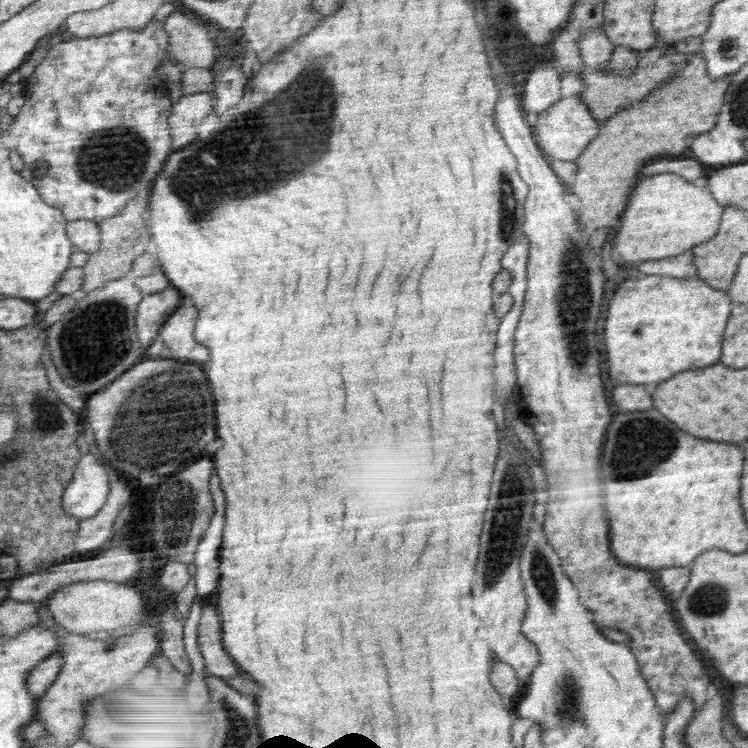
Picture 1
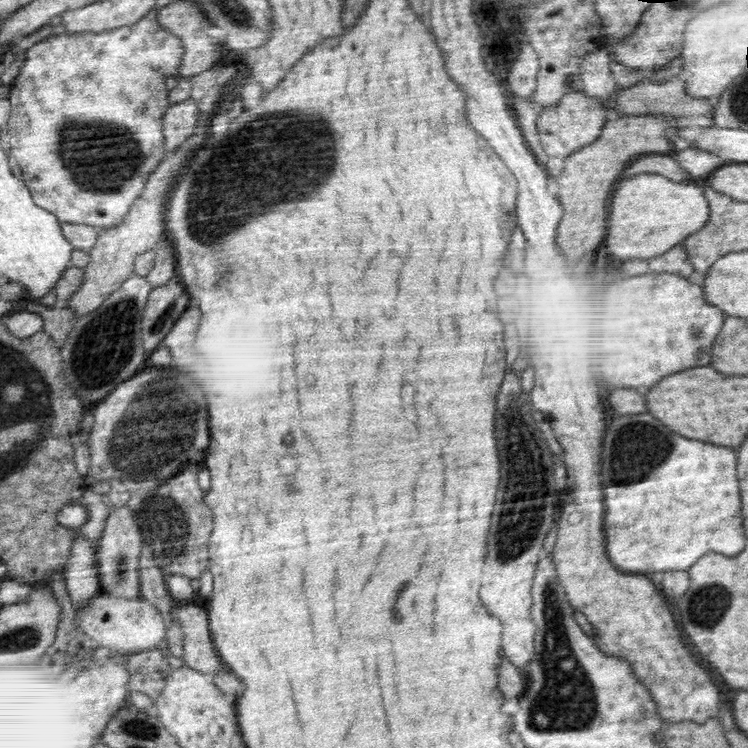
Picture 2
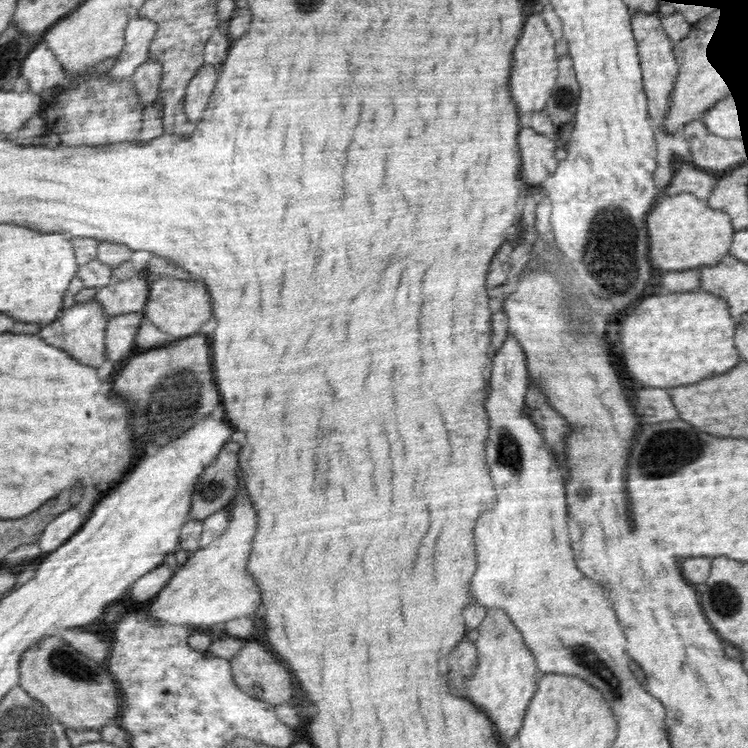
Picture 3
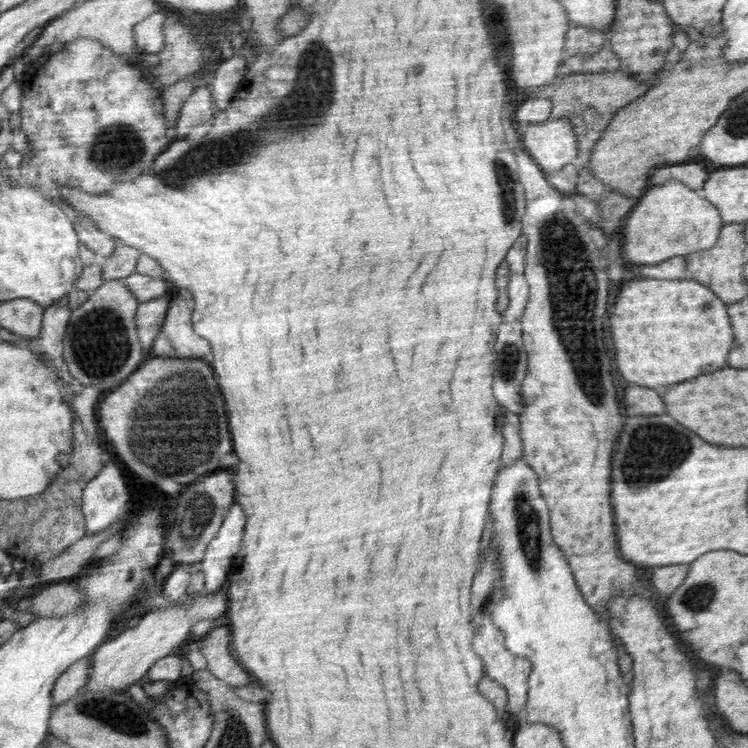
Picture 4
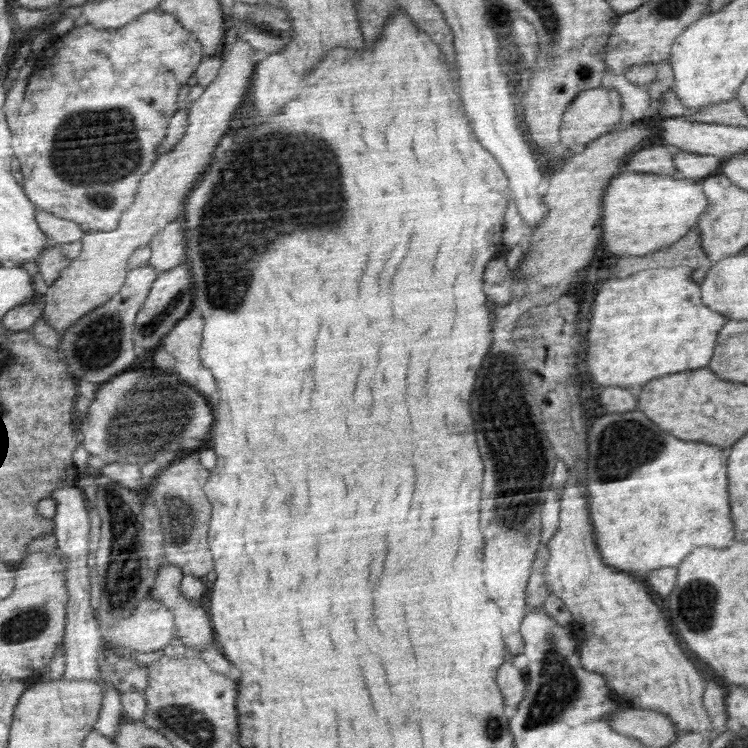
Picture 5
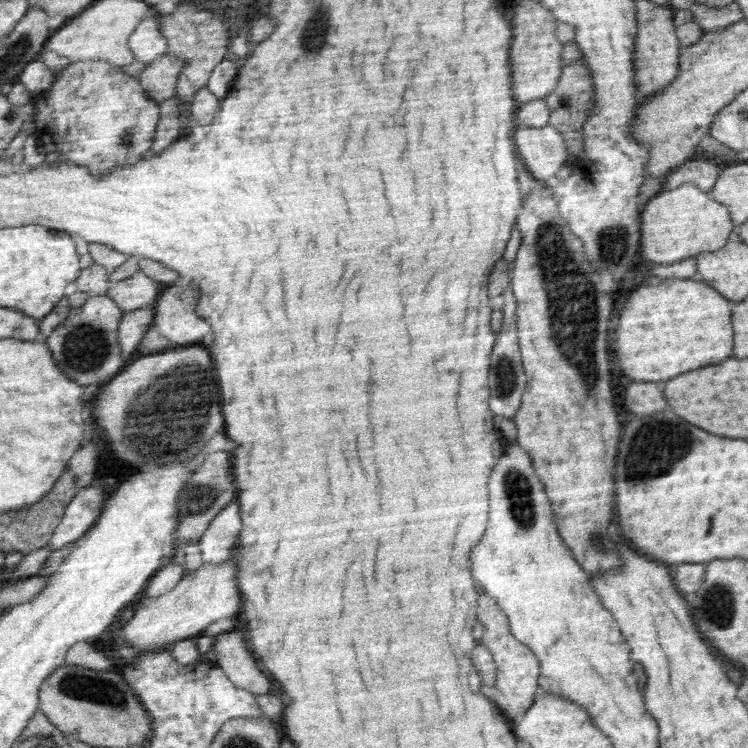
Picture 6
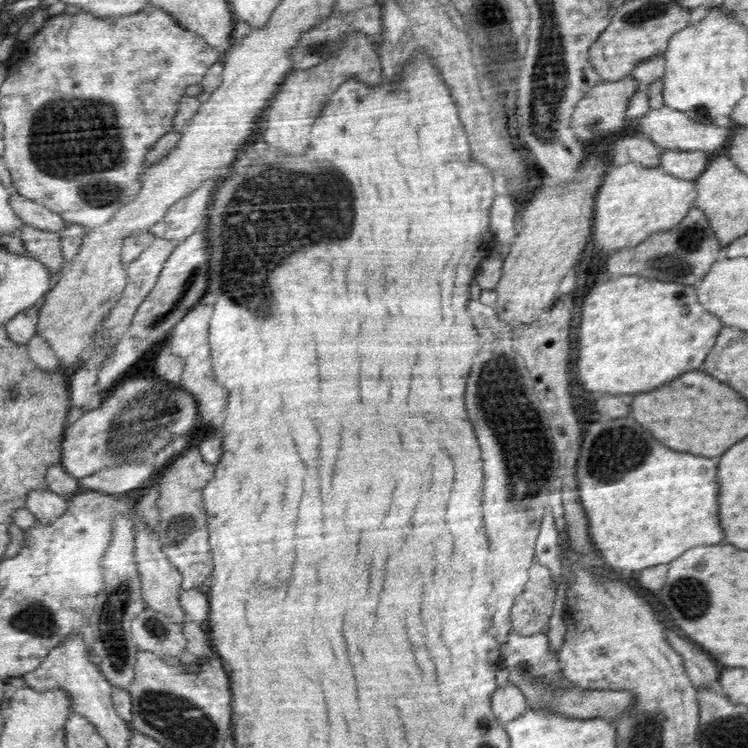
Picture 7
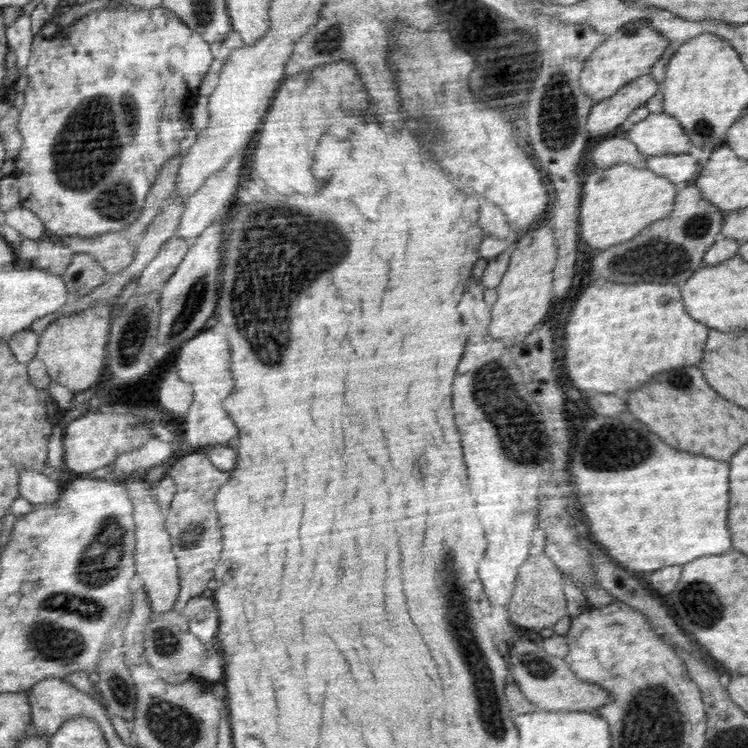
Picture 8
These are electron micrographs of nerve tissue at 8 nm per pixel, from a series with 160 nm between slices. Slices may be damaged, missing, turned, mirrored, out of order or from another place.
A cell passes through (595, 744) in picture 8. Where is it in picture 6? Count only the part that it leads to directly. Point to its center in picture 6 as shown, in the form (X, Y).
(552, 608)

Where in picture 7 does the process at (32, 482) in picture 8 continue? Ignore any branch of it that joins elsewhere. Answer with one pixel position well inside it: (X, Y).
(46, 506)

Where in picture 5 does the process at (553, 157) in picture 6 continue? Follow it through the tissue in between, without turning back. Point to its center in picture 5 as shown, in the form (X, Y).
(596, 112)

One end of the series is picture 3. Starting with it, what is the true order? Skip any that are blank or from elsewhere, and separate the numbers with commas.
3, 6, 4, 1, 2, 5, 7, 8

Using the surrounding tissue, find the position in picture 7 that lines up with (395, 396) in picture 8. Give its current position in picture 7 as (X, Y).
(402, 389)

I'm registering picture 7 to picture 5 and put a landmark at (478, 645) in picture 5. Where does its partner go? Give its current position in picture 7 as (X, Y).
(473, 660)

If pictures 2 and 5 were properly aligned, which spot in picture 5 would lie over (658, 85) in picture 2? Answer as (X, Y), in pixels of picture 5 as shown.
(664, 81)

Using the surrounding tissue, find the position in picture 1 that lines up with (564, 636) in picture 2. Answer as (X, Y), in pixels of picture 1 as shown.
(561, 636)

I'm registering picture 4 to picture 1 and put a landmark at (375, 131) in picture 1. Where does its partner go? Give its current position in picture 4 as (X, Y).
(373, 136)

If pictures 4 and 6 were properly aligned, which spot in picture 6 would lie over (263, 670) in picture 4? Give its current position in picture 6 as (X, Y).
(267, 670)

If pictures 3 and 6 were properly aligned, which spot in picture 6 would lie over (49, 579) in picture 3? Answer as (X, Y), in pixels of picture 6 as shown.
(54, 585)

